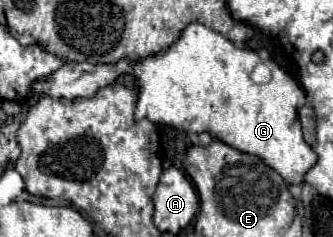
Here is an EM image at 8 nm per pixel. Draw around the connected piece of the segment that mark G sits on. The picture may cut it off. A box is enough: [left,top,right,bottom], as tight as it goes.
[28,22,316,184]

